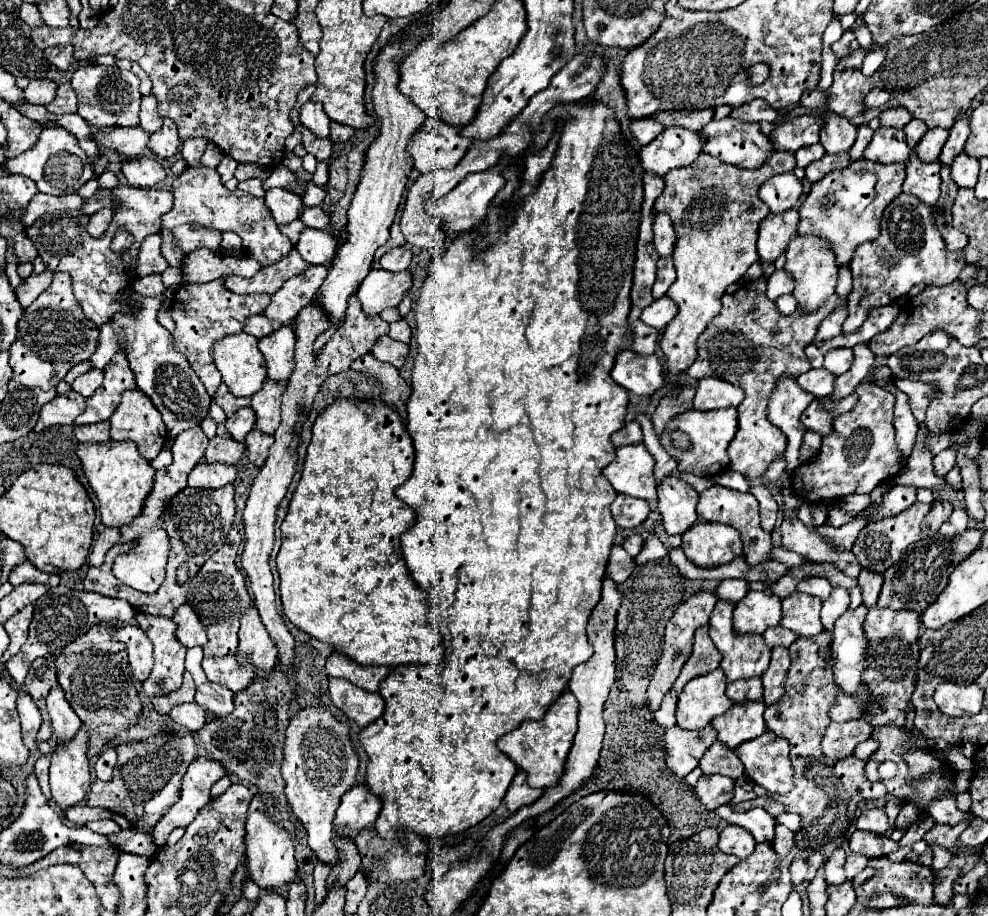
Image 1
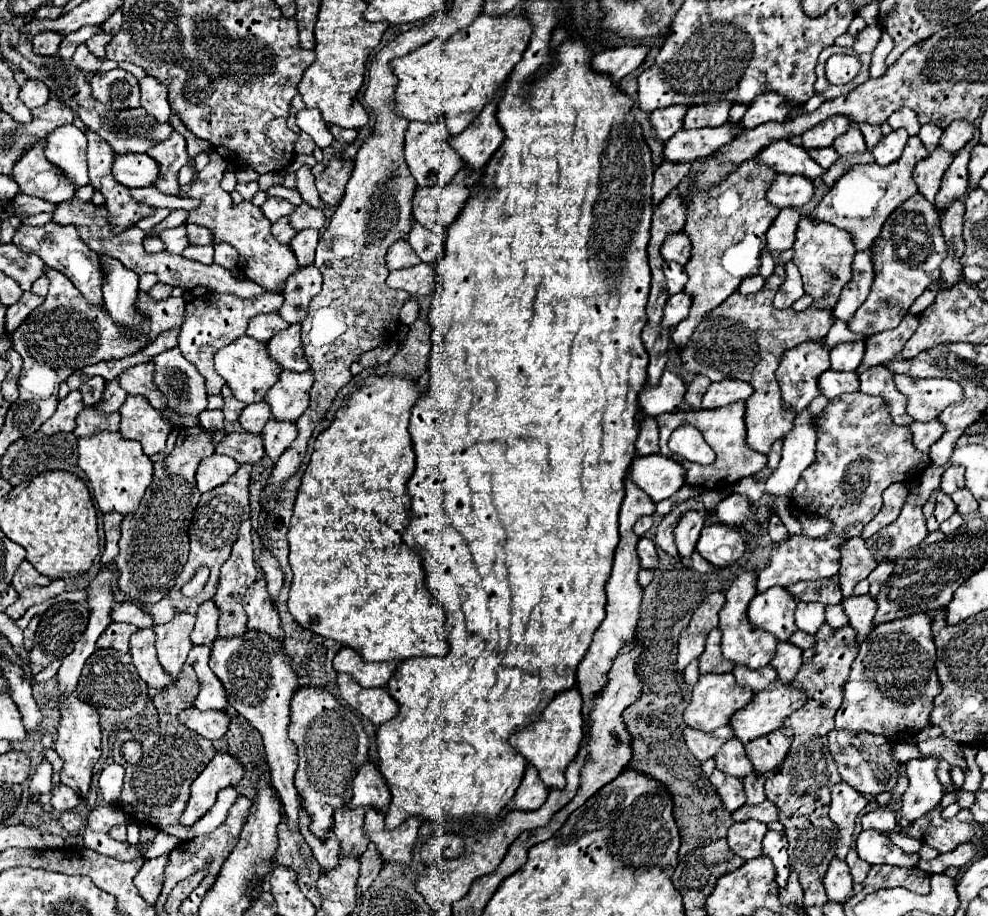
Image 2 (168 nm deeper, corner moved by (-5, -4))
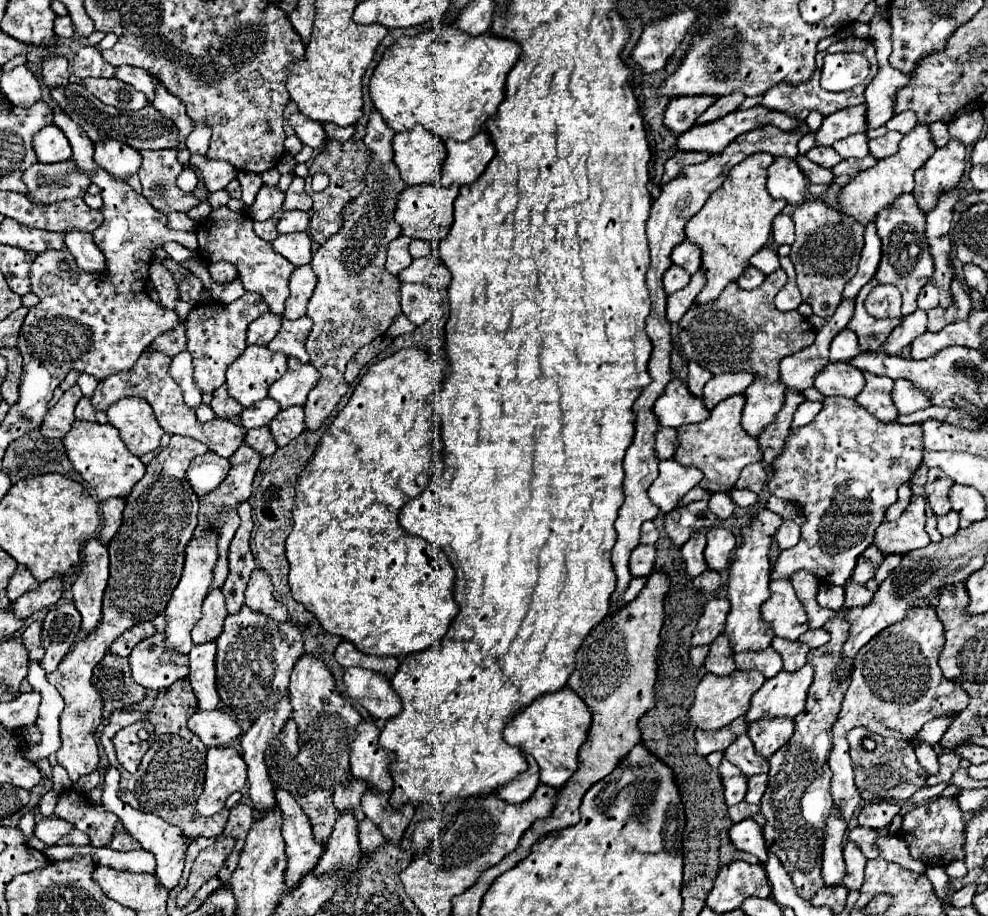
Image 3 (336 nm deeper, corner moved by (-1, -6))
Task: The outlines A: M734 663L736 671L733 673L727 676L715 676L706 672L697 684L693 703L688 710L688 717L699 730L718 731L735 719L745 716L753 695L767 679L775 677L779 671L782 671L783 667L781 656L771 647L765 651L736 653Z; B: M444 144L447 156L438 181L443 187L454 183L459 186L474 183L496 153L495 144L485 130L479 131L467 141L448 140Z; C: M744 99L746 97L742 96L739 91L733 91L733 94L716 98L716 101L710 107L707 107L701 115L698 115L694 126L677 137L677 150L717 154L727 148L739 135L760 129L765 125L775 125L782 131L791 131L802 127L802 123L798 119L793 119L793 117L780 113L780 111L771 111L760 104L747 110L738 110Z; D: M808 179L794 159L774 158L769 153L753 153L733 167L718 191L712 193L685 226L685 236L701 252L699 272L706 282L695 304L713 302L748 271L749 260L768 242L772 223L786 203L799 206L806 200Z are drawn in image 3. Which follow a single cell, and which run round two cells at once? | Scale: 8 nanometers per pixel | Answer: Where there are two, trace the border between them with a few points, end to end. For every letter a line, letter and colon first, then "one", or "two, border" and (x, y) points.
A: two, border (736, 670), (756, 670), (765, 680)
B: one
C: two, border (737, 110), (732, 110), (710, 122), (695, 125)
D: two, border (774, 158), (767, 169), (765, 187), (774, 198), (782, 199), (786, 202)

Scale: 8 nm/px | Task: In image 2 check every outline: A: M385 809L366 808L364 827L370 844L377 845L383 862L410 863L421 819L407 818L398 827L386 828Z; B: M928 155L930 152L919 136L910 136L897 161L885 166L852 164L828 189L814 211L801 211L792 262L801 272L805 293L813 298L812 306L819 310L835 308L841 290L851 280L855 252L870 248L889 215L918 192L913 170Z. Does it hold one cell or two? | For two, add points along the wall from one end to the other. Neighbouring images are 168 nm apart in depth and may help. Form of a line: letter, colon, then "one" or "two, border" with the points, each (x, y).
A: one
B: two, border (810, 213), (818, 220), (825, 220), (845, 230), (851, 237), (856, 251)

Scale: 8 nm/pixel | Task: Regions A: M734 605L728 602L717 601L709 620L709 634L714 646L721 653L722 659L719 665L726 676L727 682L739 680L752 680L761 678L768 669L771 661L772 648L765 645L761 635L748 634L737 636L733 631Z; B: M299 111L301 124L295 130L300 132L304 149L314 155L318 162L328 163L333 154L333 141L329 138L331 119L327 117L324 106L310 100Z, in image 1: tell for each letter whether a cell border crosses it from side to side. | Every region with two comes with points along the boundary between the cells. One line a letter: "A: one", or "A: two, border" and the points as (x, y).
A: one
B: two, border (301, 124), (303, 123), (318, 136), (328, 137)

